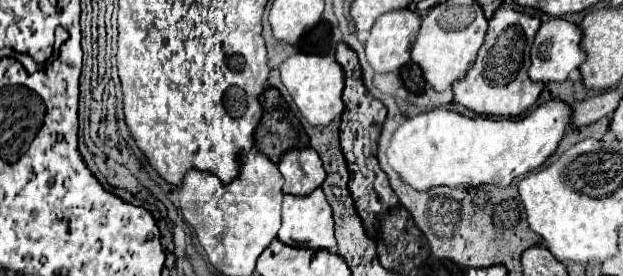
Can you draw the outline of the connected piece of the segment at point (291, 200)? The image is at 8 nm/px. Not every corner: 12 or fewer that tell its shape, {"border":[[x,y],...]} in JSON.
{"border":[[321,187],[283,197],[277,239],[335,251],[331,205]]}

